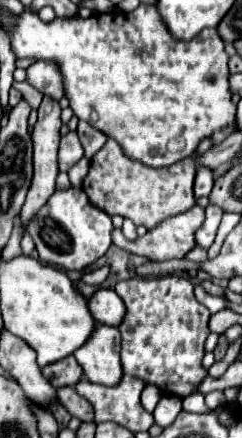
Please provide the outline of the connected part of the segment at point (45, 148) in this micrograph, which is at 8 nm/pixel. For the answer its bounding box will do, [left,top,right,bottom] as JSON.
[21,96,61,224]

